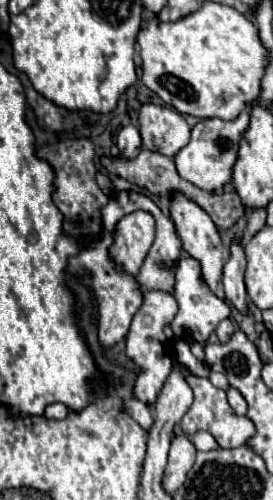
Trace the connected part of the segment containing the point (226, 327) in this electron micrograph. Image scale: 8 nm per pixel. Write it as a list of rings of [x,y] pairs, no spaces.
[[[223,319],[219,325],[217,325],[217,329],[215,329],[215,333],[217,333],[217,337],[219,337],[219,341],[221,343],[227,343],[229,339],[231,339],[231,335],[235,333],[235,323],[233,323],[233,319]]]

